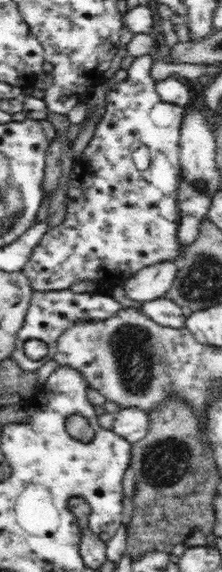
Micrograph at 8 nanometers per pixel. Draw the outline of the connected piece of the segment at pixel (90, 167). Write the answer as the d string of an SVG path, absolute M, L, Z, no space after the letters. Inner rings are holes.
M149 54L134 58L133 64L129 67L129 76L125 81L113 83L109 91L104 96L106 103L106 111L102 119L95 127L94 135L84 149L83 153L76 158L73 167L73 178L69 181L67 191L67 213L64 221L49 229L47 233L39 239L37 247L31 251L29 261L25 263L25 267L21 271L30 279L31 287L34 291L61 291L71 287L74 283L80 281L97 282L101 291L108 291L111 287L122 286L136 271L155 265L162 261L177 261L184 256L185 247L178 242L176 233L179 225L180 210L178 209L178 185L180 176L180 131L182 129L183 117L187 112L186 105L171 105L165 103L156 92L156 83L151 78L151 67L154 61ZM133 145L145 145L150 153L150 165L146 170L139 170L131 159L133 157Z

